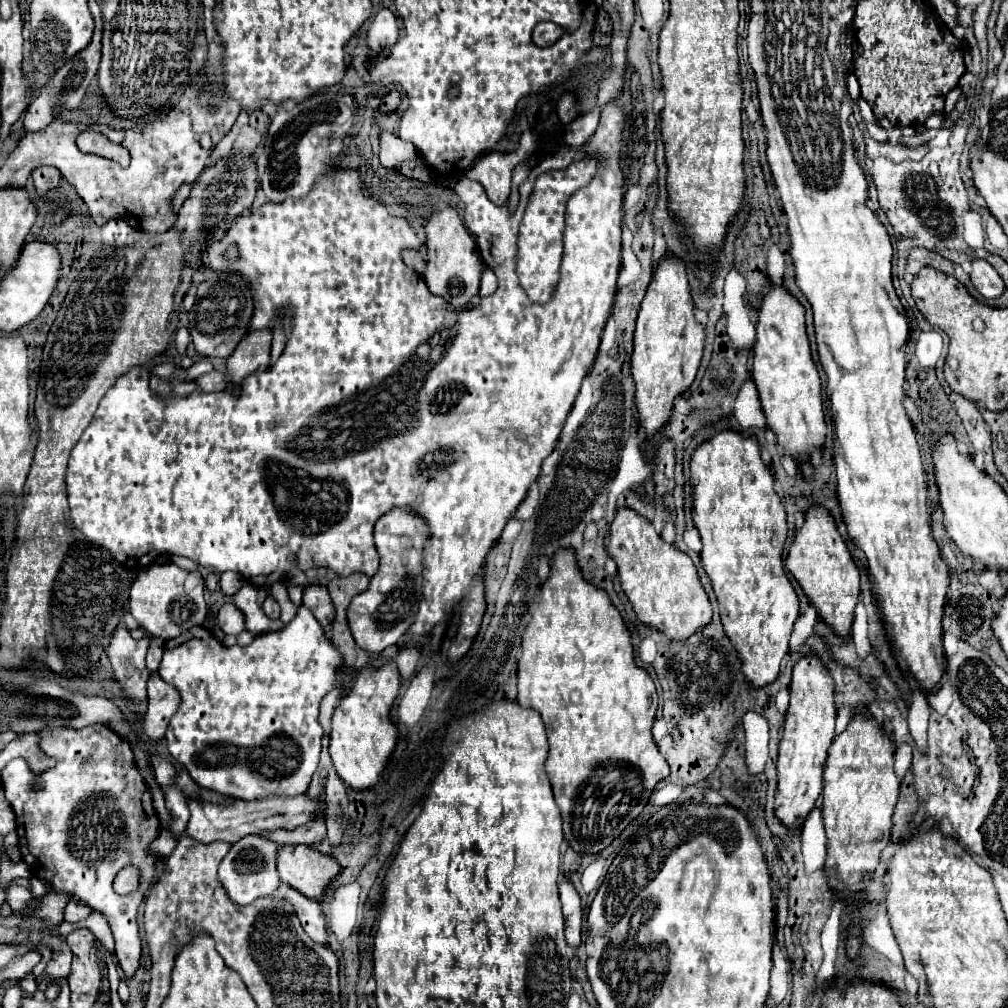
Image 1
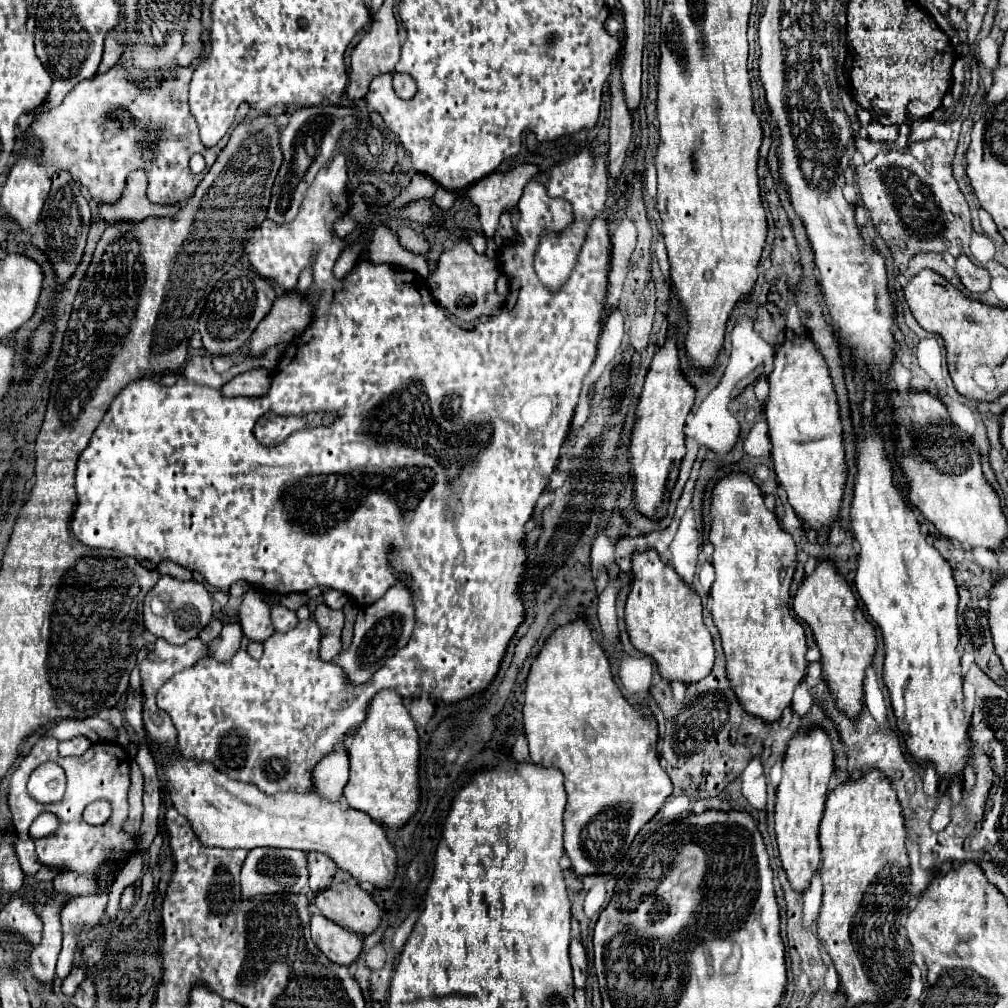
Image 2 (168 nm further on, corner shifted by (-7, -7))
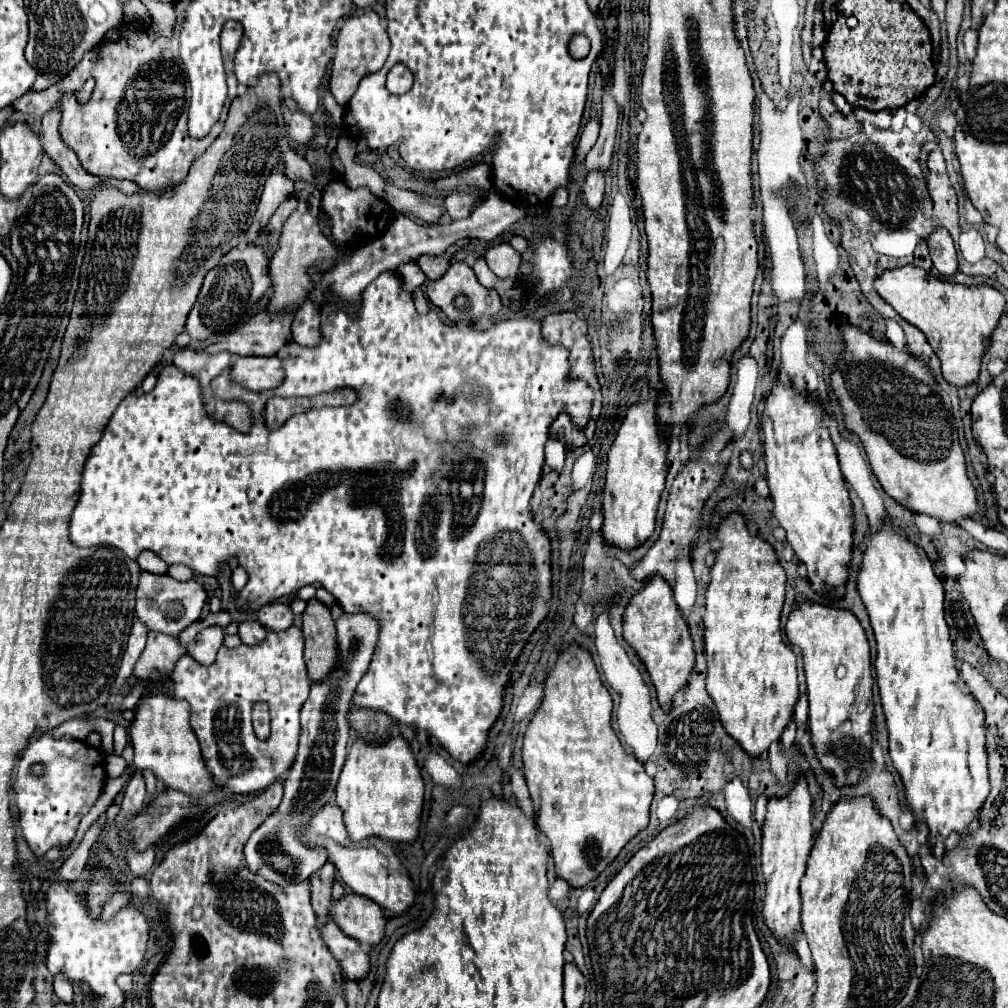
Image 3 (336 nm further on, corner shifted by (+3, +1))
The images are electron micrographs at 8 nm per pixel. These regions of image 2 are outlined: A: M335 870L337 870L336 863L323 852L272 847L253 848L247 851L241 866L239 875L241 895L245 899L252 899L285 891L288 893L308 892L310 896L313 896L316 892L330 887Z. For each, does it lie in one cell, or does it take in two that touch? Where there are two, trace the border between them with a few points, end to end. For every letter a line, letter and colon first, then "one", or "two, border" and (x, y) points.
A: two, border (305, 852), (308, 872), (308, 891)

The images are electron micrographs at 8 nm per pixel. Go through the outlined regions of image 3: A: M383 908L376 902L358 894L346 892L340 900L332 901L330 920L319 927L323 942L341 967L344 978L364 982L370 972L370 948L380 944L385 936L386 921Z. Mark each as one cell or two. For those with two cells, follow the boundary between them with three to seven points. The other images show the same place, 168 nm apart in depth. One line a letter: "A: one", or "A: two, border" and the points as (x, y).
A: two, border (330, 920), (347, 935), (369, 948)

